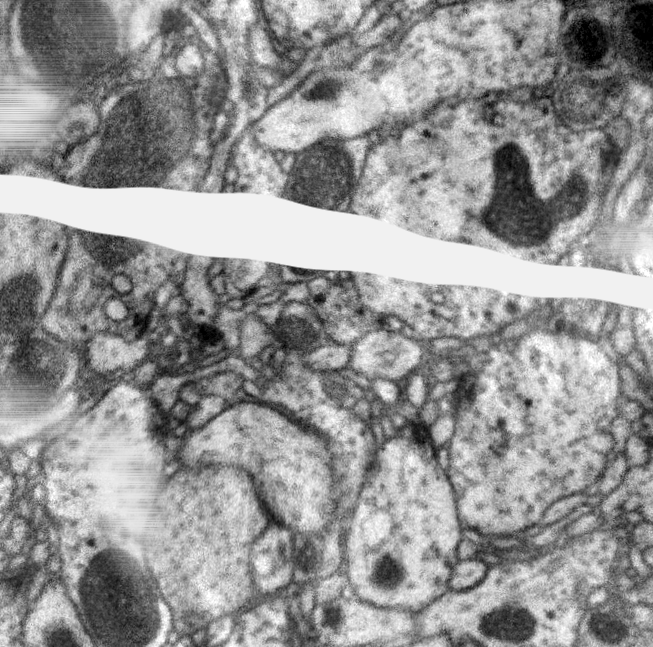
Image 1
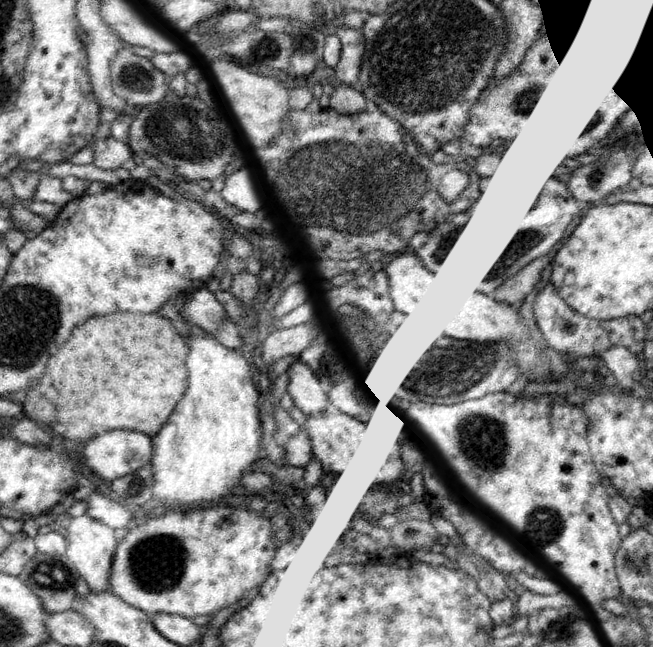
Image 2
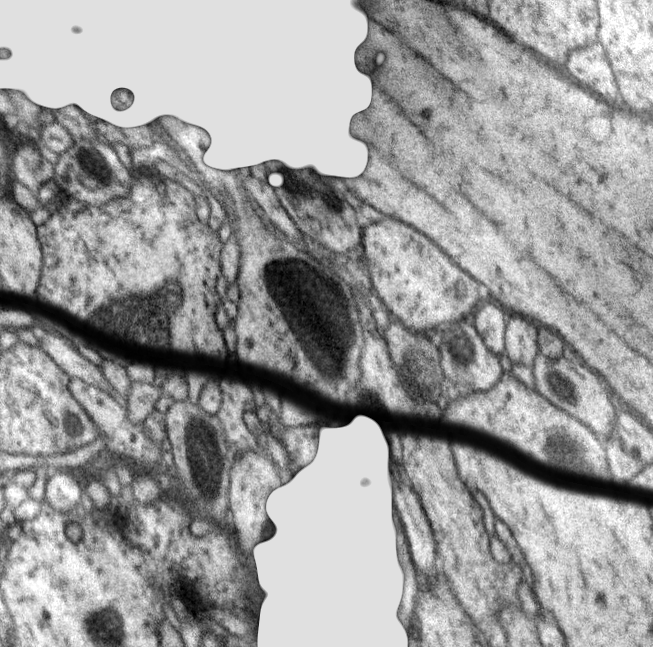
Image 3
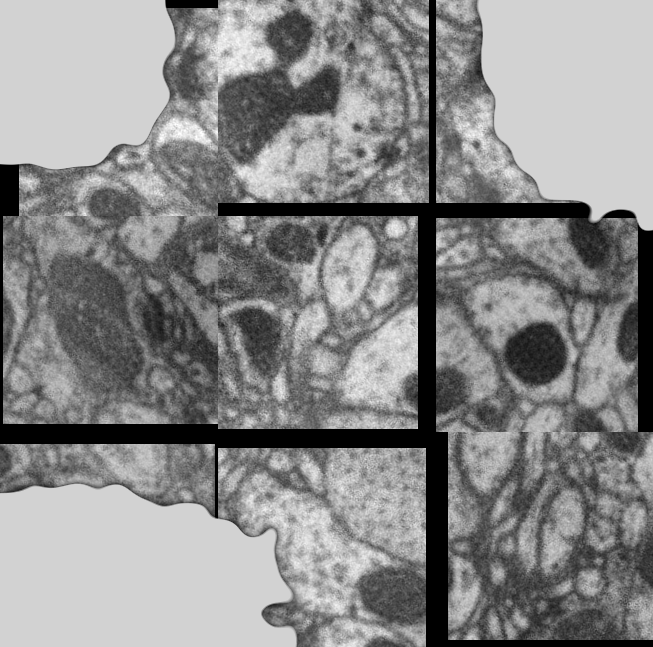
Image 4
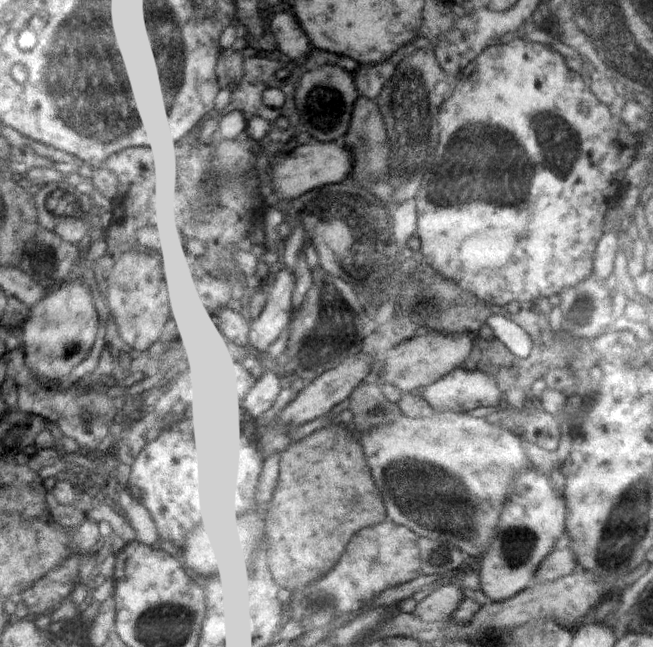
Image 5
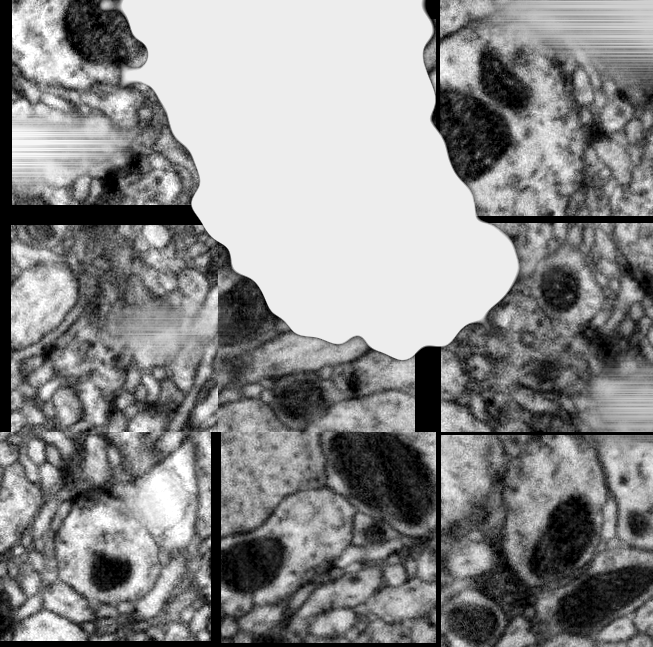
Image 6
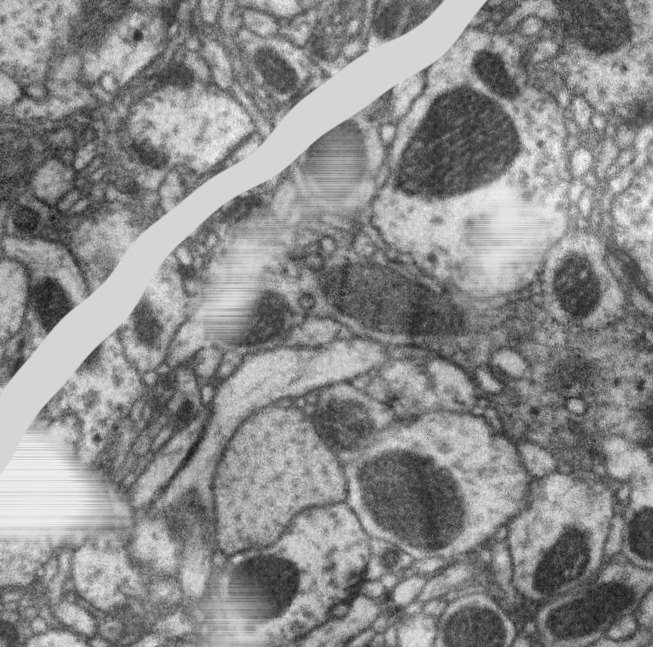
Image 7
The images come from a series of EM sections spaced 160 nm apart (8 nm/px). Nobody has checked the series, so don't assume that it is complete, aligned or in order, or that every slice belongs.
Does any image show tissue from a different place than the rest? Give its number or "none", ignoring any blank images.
3

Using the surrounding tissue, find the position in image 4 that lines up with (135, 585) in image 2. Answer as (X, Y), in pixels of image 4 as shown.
(556, 361)

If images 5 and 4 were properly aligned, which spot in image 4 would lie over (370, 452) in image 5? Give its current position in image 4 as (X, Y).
(374, 396)

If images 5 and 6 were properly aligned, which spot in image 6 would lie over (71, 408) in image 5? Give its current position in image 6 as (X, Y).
(54, 364)

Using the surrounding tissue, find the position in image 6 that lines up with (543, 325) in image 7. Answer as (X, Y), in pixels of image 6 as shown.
(535, 318)

